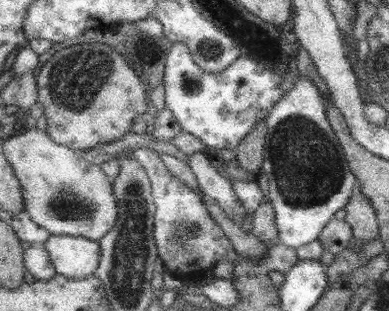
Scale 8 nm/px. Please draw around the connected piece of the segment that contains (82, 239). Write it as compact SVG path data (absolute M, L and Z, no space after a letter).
M54 234L45 245L57 273L67 277L85 279L95 275L101 267L103 250L100 241L85 236Z

